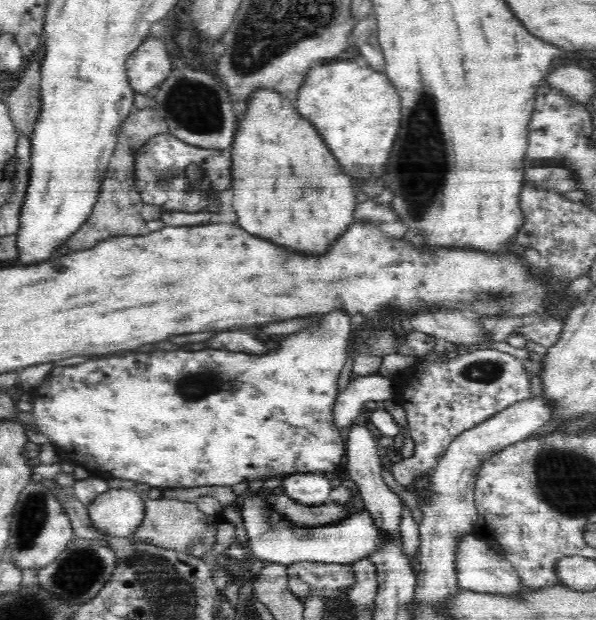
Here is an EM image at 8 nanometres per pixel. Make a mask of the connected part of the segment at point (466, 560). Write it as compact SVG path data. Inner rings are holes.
M473 534L463 535L456 548L456 573L461 589L471 589L480 593L497 593L497 595L517 595L529 589L518 578L516 569L502 555L494 551L487 542Z

